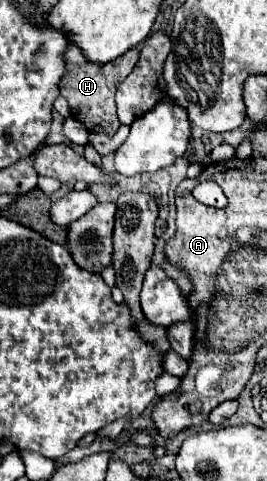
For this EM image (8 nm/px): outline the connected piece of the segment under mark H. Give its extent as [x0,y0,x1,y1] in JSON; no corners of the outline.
[60,47,138,137]

